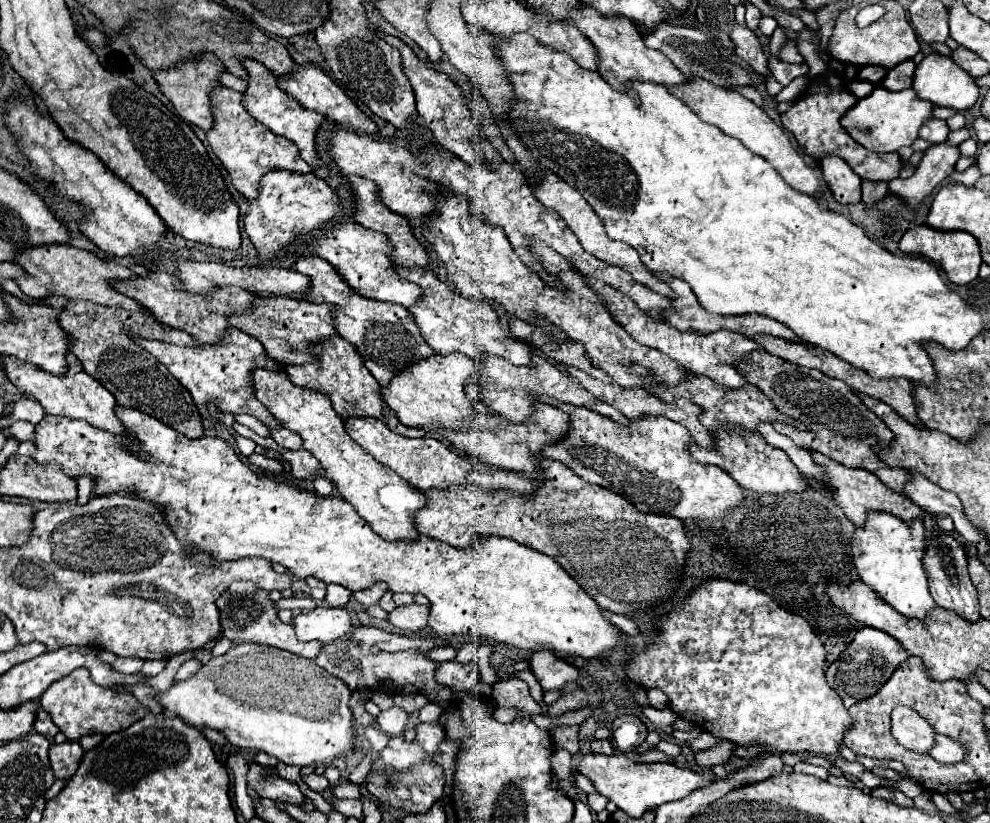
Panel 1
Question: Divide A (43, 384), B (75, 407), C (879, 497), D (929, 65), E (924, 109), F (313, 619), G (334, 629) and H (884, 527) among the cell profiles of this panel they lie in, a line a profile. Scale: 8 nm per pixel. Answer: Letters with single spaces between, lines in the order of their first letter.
A B
C
D
E
F G
H

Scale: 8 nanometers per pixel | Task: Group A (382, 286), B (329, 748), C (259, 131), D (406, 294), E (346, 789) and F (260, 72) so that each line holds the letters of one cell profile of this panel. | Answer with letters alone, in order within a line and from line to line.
A D
B
C
E
F

